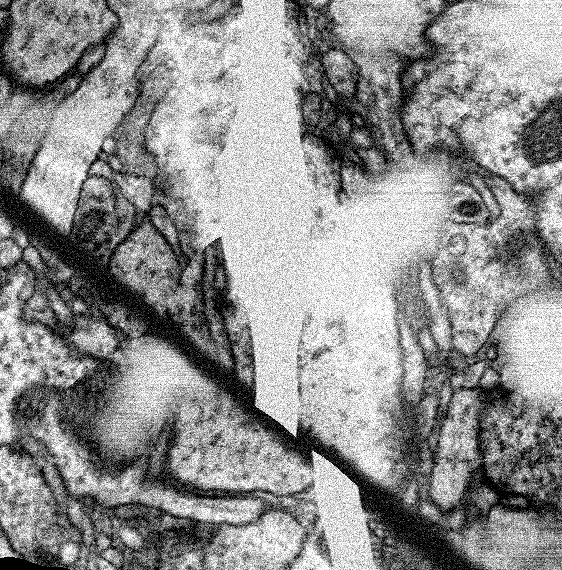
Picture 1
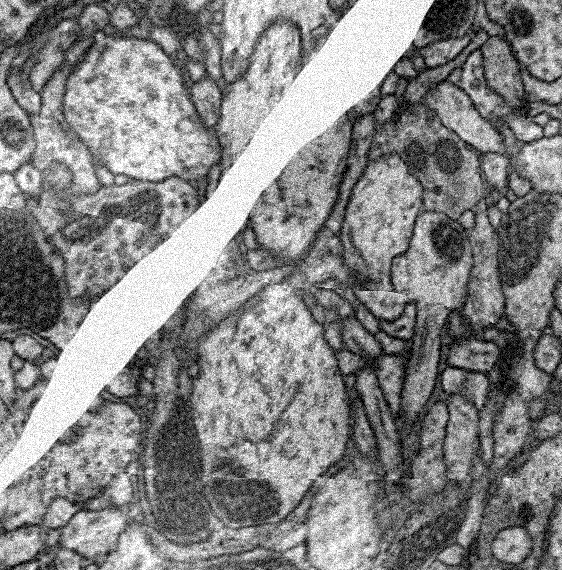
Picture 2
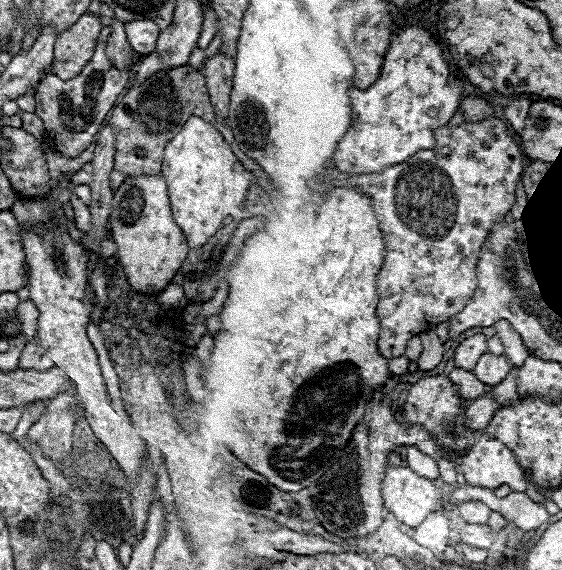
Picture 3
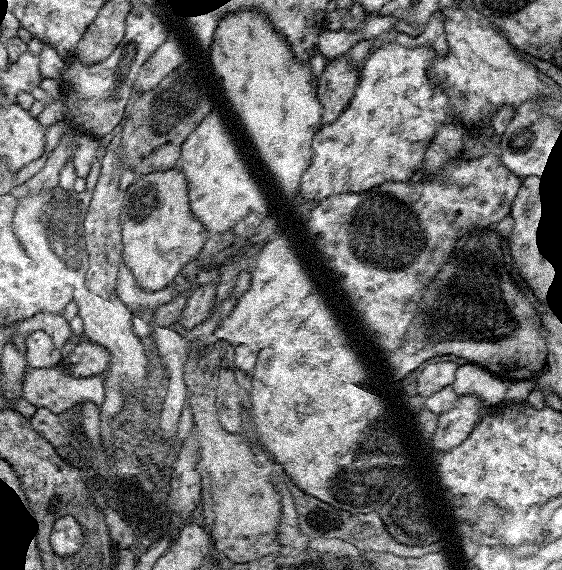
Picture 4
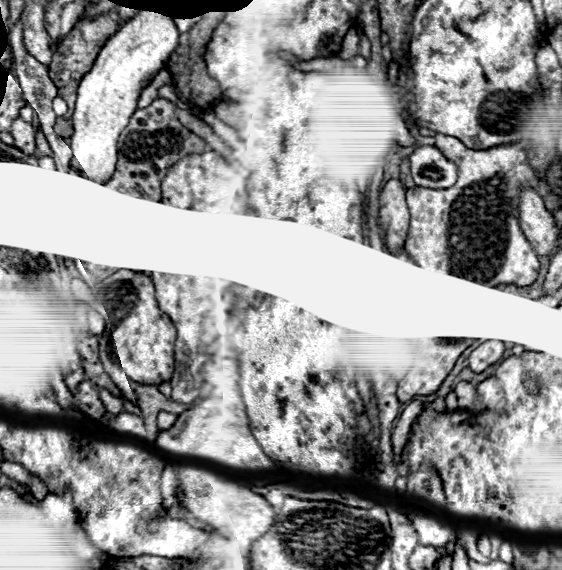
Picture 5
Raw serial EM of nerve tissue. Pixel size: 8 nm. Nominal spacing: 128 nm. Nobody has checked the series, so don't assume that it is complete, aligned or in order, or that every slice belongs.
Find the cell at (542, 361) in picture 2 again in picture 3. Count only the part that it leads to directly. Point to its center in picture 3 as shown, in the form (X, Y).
(33, 357)

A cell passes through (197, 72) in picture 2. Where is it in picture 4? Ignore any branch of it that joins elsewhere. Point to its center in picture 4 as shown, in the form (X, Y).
(357, 53)

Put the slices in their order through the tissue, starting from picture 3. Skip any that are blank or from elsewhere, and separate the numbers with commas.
3, 4, 2, 5, 1

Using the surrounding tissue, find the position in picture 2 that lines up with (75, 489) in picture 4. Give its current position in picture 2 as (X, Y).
(510, 494)

